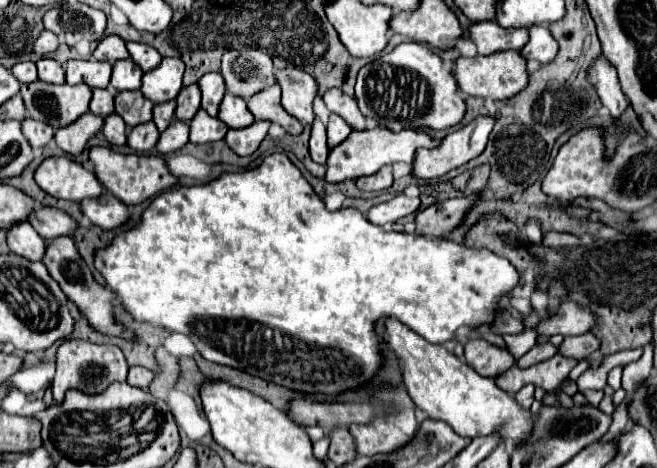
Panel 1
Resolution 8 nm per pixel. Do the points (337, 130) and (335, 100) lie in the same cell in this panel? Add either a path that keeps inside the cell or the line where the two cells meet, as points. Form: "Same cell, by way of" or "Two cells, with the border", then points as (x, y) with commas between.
Two cells, with the border (332, 113), (341, 116), (348, 124), (350, 124), (350, 126), (354, 130)

